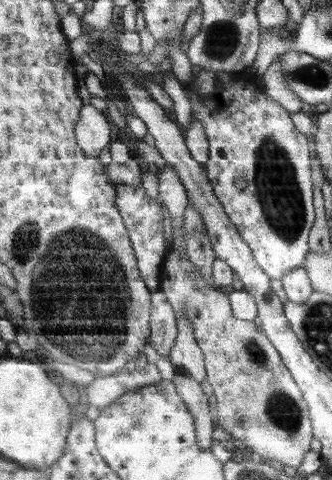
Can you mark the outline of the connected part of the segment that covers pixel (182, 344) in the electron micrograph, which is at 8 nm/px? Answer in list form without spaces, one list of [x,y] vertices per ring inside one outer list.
[[[179,318],[178,332],[176,345],[171,350],[169,358],[180,372],[202,382],[208,377],[208,373],[204,351],[195,337],[192,321],[189,318]]]

